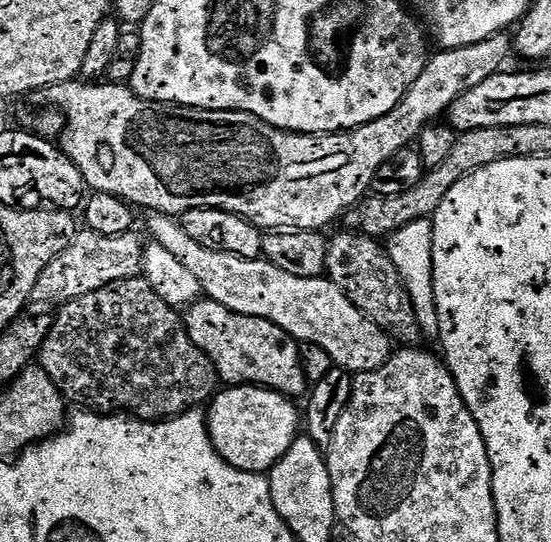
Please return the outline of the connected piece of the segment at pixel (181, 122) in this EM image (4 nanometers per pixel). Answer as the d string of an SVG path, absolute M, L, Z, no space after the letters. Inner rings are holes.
M506 32L494 34L493 37L480 44L472 44L455 50L442 50L438 52L435 58L433 55L429 59L426 71L416 80L416 84L410 89L409 95L402 99L402 103L391 114L386 114L375 122L369 122L366 126L358 126L354 130L348 130L340 134L292 134L285 130L278 130L274 126L269 126L264 120L239 110L197 110L191 106L172 106L164 102L149 102L140 97L139 94L135 94L126 84L100 86L102 84L91 84L85 80L62 82L59 86L48 87L44 91L44 98L47 98L54 105L51 107L55 111L64 115L65 130L64 137L61 139L63 142L60 142L61 149L80 168L86 185L91 191L99 194L115 194L116 197L123 198L124 201L130 203L131 207L139 208L138 206L143 206L146 210L155 210L153 213L158 216L181 216L190 210L223 210L247 218L251 224L257 226L263 232L289 232L291 230L317 230L322 232L327 229L325 226L332 225L337 218L339 221L371 193L370 185L373 184L374 177L381 172L382 165L389 158L396 157L395 159L397 159L406 150L404 148L409 142L417 143L423 131L431 124L437 123L441 119L438 117L441 114L443 117L457 98L464 96L472 88L476 88L478 84L484 84L484 80L503 73L505 66L502 65L509 58L512 58L513 54L514 43L511 35ZM126 122L130 122L130 150L126 150Z

